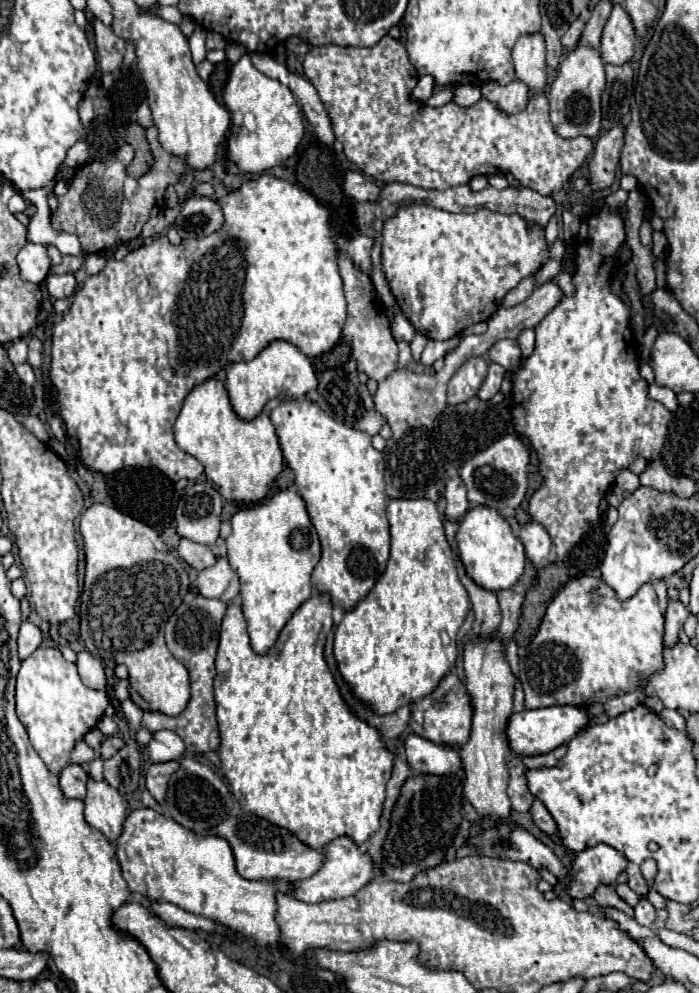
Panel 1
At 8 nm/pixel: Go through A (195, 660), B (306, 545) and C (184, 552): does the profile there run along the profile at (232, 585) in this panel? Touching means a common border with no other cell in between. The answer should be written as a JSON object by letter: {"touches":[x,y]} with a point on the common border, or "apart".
{"A":{"touches":[212,598]},"B":{"touches":[236,574]},"C":{"touches":[207,567]}}

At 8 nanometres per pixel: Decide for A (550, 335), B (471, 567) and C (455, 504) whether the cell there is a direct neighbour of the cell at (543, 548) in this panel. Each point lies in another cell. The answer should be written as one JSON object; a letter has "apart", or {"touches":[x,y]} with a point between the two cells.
{"A":{"touches":[545,530]},"B":{"touches":[523,547]},"C":"apart"}

